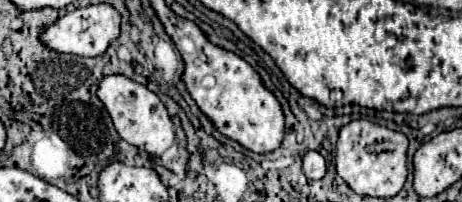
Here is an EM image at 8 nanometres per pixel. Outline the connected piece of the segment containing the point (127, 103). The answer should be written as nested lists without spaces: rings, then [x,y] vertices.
[[[120,74],[106,76],[100,82],[98,96],[104,102],[108,114],[112,118],[112,122],[114,122],[116,132],[128,144],[136,146],[138,150],[148,152],[154,158],[162,156],[162,152],[174,144],[176,134],[174,134],[172,118],[170,118],[166,106],[160,102],[160,98],[154,92],[150,92],[144,84],[138,84],[138,82],[134,82],[134,80],[126,78],[126,76],[120,76]]]

